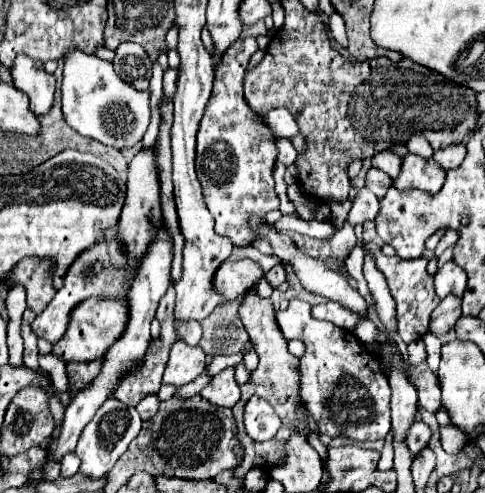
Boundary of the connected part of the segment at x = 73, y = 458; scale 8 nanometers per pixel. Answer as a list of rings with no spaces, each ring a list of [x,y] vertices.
[[[72,453],[72,455],[66,455],[66,457],[60,461],[60,465],[62,465],[60,475],[62,475],[62,477],[72,477],[72,475],[76,475],[78,469],[80,469],[80,459],[78,459],[76,453]]]

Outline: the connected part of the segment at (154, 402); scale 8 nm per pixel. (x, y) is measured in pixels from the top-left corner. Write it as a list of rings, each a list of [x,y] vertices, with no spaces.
[[[150,395],[148,399],[144,399],[144,401],[138,403],[136,411],[140,413],[140,417],[142,417],[144,421],[148,421],[148,419],[152,419],[152,415],[158,411],[158,405],[160,405],[158,397],[156,397],[156,395]]]

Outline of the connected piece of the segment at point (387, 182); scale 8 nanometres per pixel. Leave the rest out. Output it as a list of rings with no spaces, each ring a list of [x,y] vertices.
[[[370,169],[370,171],[368,171],[366,187],[368,187],[378,199],[382,199],[382,197],[386,195],[386,191],[388,191],[390,185],[392,185],[392,179],[390,179],[384,171],[380,171],[380,169]]]

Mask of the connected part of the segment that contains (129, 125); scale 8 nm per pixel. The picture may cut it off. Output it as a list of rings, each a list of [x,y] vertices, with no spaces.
[[[72,51],[68,59],[64,59],[64,79],[60,93],[66,123],[76,133],[96,139],[118,151],[138,145],[150,125],[150,89],[134,89],[116,75],[112,63],[84,55],[82,51]]]

